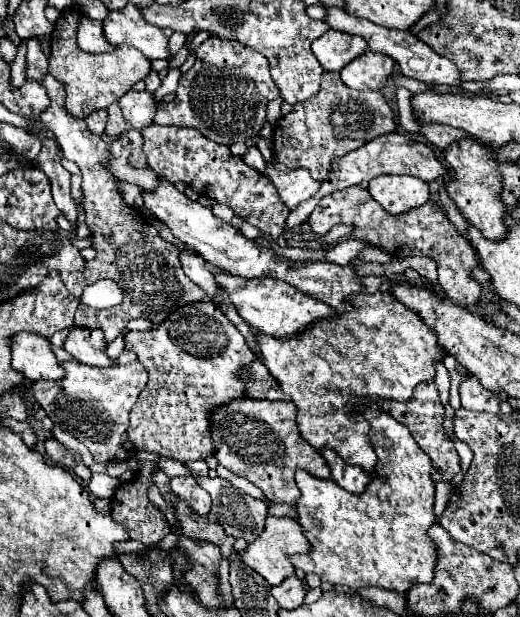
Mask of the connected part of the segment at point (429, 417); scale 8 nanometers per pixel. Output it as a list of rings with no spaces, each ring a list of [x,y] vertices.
[[[425,384],[425,386],[417,386],[417,390],[413,392],[413,402],[379,402],[379,408],[387,414],[391,414],[399,424],[407,426],[407,430],[411,432],[411,436],[415,438],[415,442],[419,444],[419,448],[431,458],[433,462],[433,480],[453,480],[455,474],[461,472],[461,458],[453,446],[453,442],[445,436],[443,430],[443,406],[439,402],[439,394],[435,384]]]

